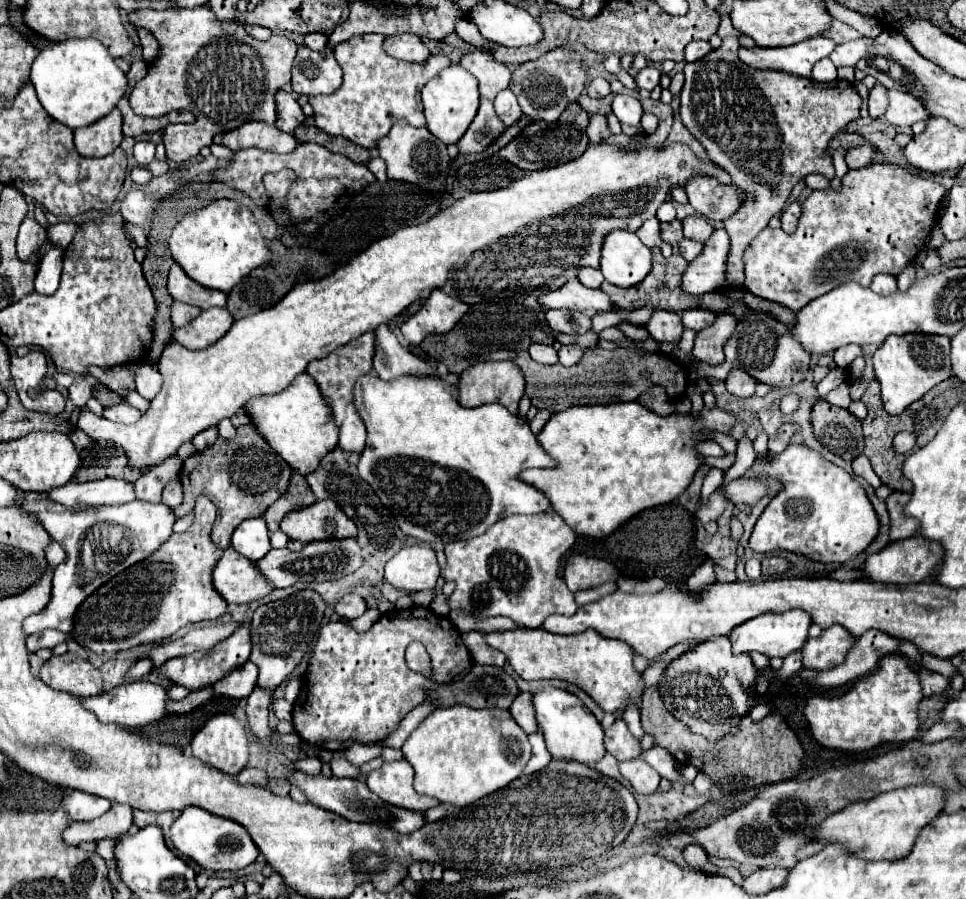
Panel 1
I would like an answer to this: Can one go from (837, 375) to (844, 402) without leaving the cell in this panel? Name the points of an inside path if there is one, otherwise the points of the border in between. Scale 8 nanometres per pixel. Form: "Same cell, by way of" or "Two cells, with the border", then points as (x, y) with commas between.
Two cells, with the border (821, 398), (822, 396), (828, 394), (828, 392), (834, 390), (834, 388), (840, 386), (840, 384), (849, 381)

